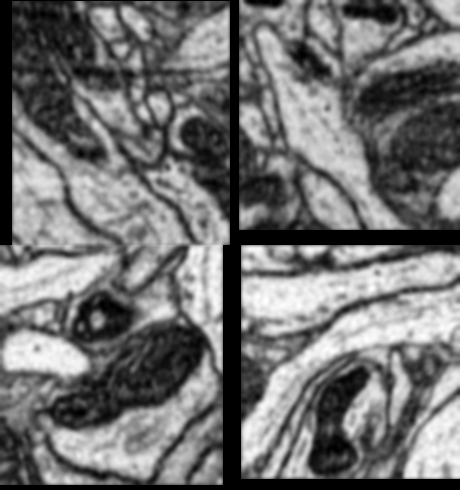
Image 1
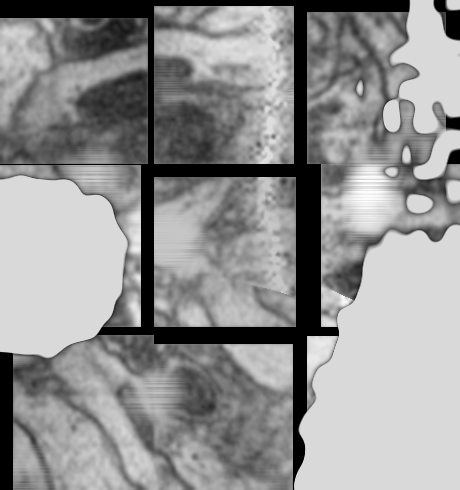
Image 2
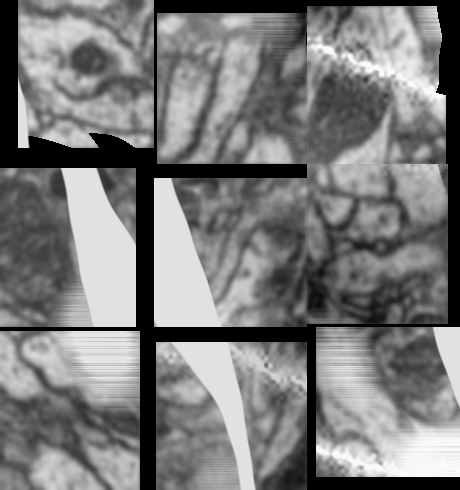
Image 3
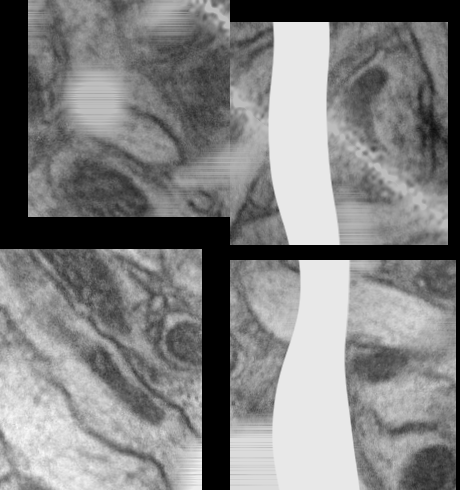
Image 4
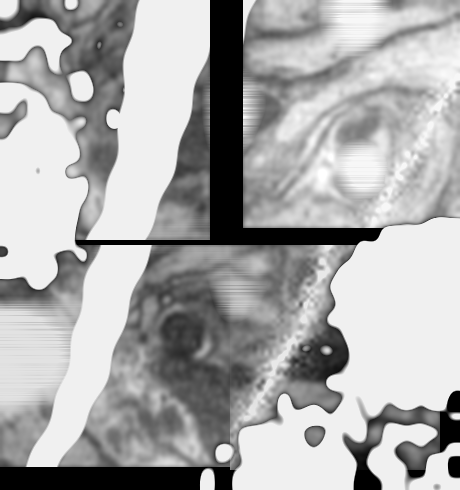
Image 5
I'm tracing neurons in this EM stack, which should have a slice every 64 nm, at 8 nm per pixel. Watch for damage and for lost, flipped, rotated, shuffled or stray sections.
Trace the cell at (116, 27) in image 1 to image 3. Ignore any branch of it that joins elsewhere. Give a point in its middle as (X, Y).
(338, 210)

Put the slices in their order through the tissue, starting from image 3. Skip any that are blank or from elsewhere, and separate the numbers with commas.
3, 5, 1, 4, 2

